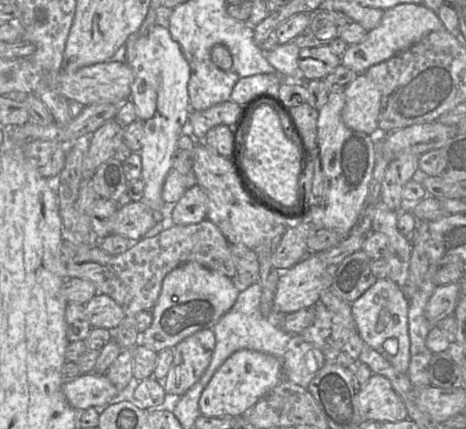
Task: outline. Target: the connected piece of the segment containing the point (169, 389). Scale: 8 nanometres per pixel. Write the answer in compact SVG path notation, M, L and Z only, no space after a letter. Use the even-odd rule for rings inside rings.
M213 329L199 330L173 348L173 361L163 380L167 394L183 396L209 366L215 349Z

